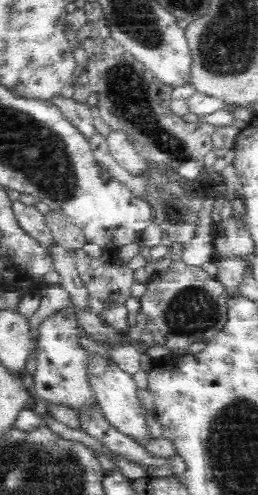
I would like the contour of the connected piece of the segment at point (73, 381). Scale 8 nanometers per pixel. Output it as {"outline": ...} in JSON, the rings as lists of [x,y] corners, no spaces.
{"outline":[[[68,312],[54,314],[38,324],[37,348],[40,351],[37,352],[37,367],[32,380],[33,395],[52,403],[63,403],[73,409],[82,402],[94,402],[82,362],[85,349],[78,343],[77,327],[75,317]]]}

